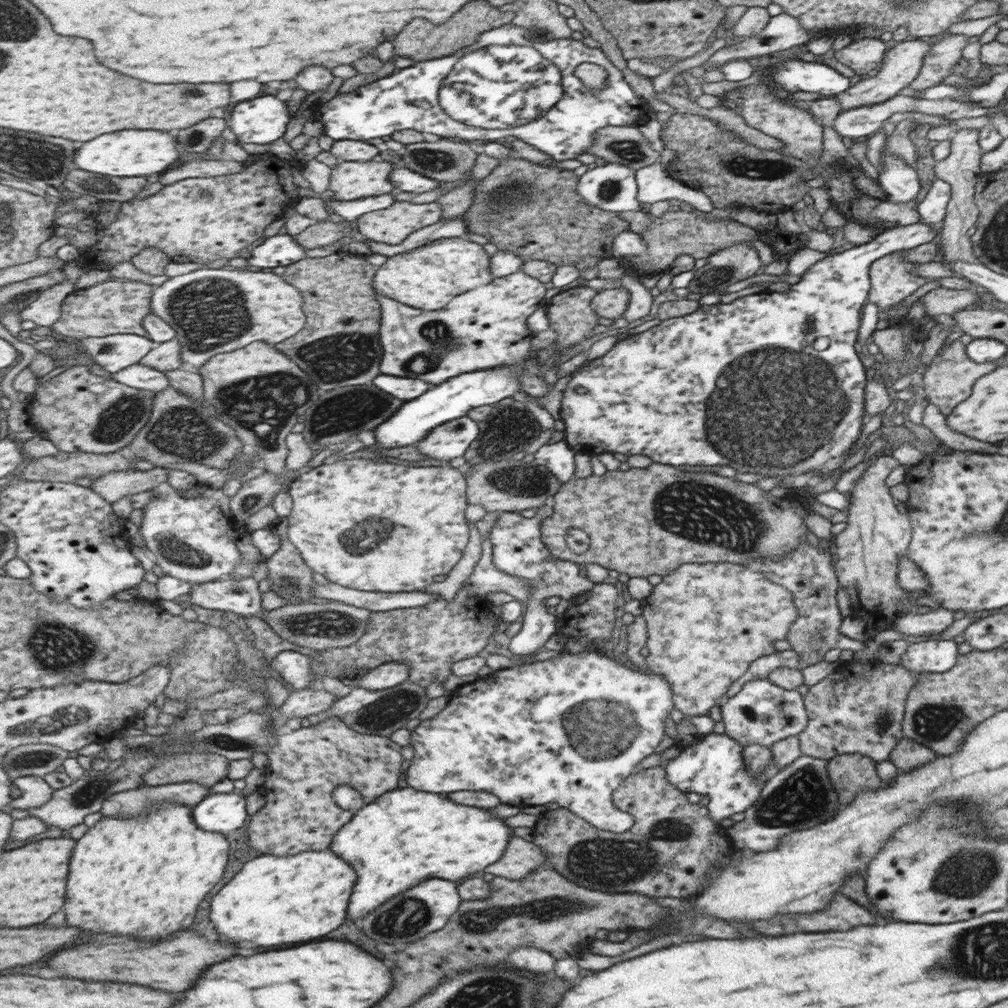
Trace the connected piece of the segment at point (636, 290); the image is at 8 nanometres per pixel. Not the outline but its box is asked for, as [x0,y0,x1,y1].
[619,274,653,322]

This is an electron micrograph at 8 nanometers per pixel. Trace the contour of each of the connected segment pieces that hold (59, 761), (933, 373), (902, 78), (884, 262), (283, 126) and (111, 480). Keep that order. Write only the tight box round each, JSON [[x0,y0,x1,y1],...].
[[5,743,69,778],[919,339,999,415],[834,38,931,112],[868,251,927,317],[230,95,291,144],[90,467,169,504]]

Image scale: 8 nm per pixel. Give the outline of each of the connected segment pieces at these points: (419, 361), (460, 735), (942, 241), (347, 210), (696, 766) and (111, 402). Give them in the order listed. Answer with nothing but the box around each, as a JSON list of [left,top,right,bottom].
[[376,270,543,387],[405,649,677,833],[933,131,982,263],[329,192,395,223],[665,733,774,822],[28,363,156,457]]

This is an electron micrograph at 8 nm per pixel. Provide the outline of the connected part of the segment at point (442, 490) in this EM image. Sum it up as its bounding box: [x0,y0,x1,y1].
[287,458,469,592]

